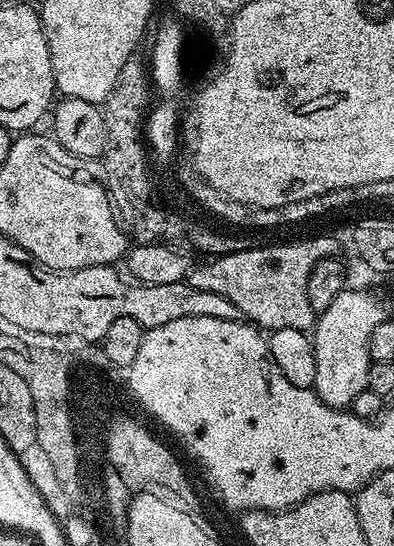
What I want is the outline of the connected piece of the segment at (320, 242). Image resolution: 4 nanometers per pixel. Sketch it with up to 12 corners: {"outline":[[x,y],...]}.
{"outline":[[332,236],[208,258],[187,283],[261,330],[316,323],[310,270]]}

